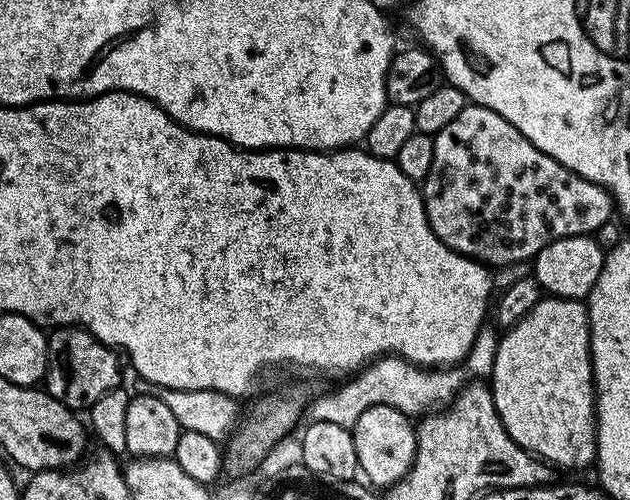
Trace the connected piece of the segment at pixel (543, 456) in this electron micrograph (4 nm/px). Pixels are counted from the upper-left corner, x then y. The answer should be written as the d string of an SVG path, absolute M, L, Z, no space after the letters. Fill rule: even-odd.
M546 295L536 303L536 307L532 307L532 311L528 311L528 315L524 315L524 319L509 326L498 339L498 350L492 374L492 392L494 406L508 431L508 435L520 447L524 447L524 451L528 451L534 457L539 457L541 461L545 461L551 467L559 465L562 469L586 469L590 465L591 468L598 456L598 415L594 412L594 364L590 358L590 310L587 302L573 297Z

